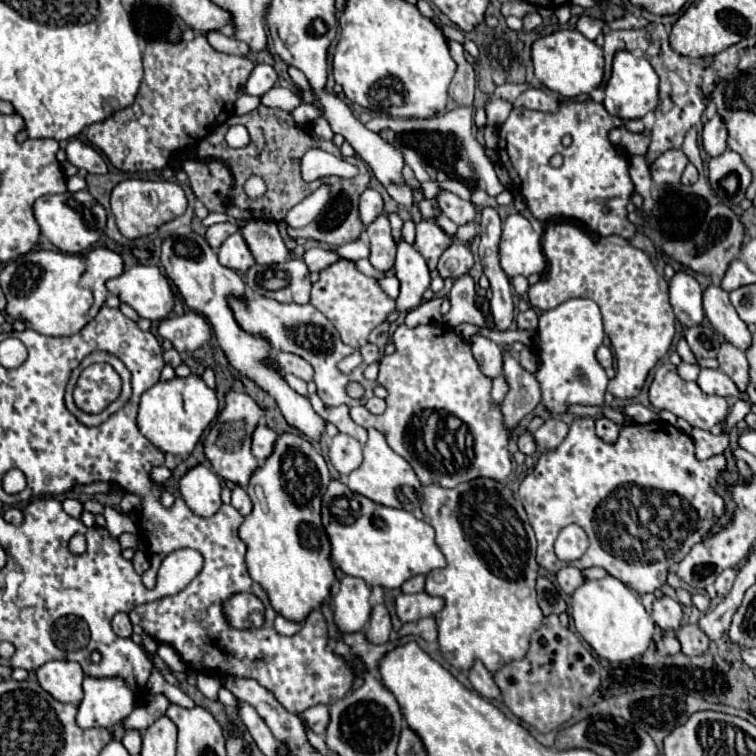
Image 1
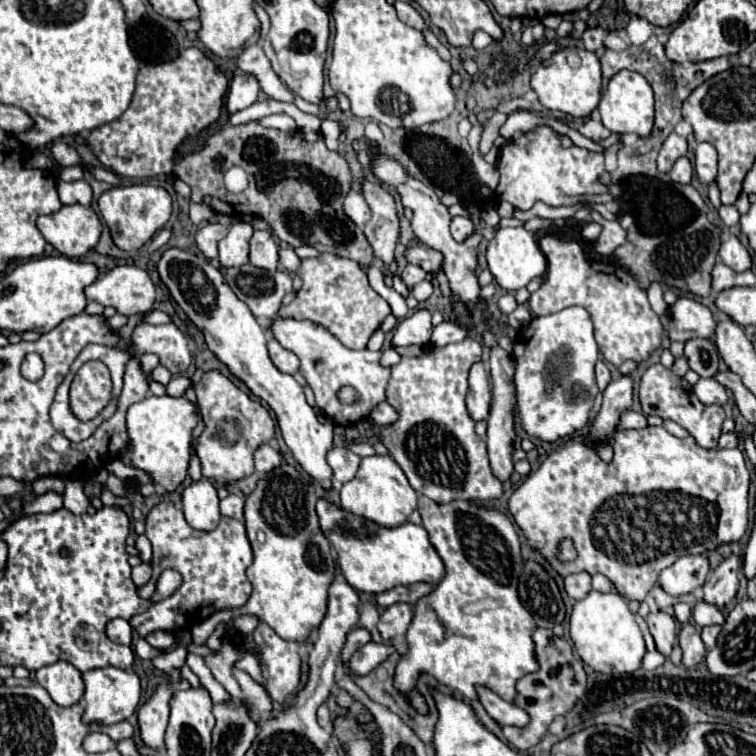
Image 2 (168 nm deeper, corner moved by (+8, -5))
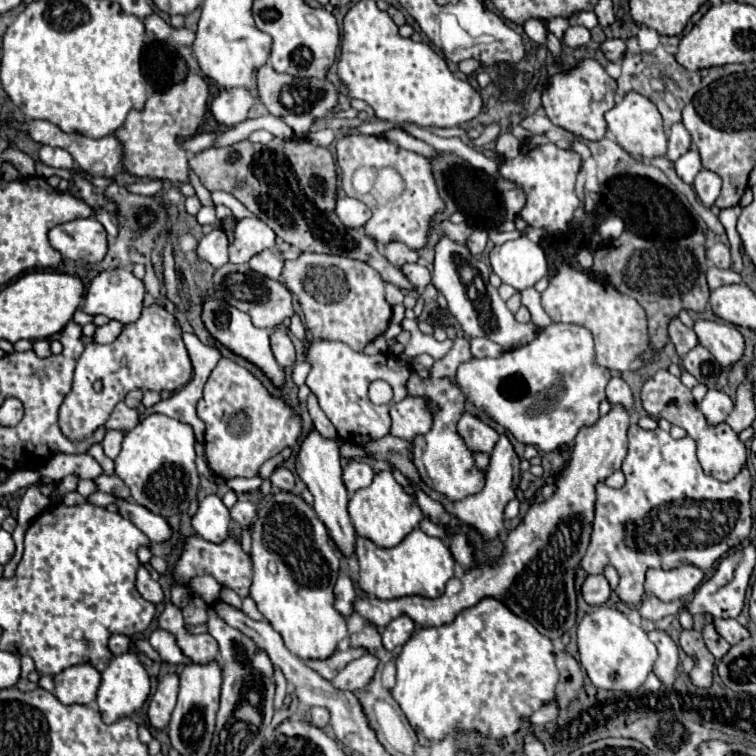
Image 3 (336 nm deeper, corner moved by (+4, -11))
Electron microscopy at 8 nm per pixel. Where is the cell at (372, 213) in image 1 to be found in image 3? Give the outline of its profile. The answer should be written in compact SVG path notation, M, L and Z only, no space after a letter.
M342 196L336 200L336 214L342 220L342 224L348 228L362 228L372 216L366 204L348 196Z

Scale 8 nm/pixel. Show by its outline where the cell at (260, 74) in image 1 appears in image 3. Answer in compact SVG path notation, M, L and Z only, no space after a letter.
M232 90L232 92L220 92L212 102L210 102L210 112L218 120L218 124L224 126L236 126L246 120L250 108L254 106L256 98L248 90Z

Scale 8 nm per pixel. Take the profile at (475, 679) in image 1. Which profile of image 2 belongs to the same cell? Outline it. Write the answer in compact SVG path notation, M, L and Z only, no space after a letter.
M476 686L478 692L478 700L482 702L482 706L486 708L486 712L500 724L500 726L524 726L528 722L528 714L524 710L520 710L518 706L502 700L498 694L494 694L492 690L484 688L484 686Z

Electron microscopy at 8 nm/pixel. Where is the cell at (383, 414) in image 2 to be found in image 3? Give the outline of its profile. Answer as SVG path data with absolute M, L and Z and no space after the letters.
M406 396L402 402L390 406L390 434L404 440L414 440L432 428L436 412L438 406L432 404L428 396Z

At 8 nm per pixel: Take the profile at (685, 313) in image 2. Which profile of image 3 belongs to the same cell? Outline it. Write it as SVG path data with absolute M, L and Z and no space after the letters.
M696 320L694 332L698 336L698 342L708 348L712 356L720 362L722 370L732 370L732 366L742 360L744 336L738 332L736 326L710 320Z

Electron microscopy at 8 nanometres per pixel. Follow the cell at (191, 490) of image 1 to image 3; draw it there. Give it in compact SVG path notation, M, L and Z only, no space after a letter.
M216 494L206 496L198 504L198 512L192 518L196 534L214 544L220 544L228 538L228 524L230 524L228 508Z

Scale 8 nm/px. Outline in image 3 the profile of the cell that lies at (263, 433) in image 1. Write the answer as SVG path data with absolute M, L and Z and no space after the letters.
M280 466L280 468L274 470L270 482L278 490L286 490L286 492L292 492L294 490L294 474L288 468L284 468L284 466Z

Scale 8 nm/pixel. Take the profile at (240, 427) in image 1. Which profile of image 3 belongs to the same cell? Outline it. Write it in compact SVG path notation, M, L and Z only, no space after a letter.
M222 358L204 384L204 394L196 404L198 418L206 424L206 460L210 470L224 478L258 476L260 466L282 452L286 446L296 446L302 436L302 418L292 406L272 396L266 386L244 366Z

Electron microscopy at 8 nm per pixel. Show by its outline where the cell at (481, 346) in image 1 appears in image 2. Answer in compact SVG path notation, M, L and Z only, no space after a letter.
M474 362L470 368L470 388L468 388L468 396L466 396L466 406L468 412L472 414L472 418L478 420L486 420L488 418L488 410L490 410L490 402L492 402L492 394L490 394L490 382L488 382L488 372L484 362Z

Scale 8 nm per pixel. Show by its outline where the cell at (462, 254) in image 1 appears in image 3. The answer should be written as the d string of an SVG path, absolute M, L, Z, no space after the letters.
M388 242L382 246L384 256L388 258L388 262L396 268L402 268L406 262L416 262L418 260L418 252L410 250L406 244L402 242Z

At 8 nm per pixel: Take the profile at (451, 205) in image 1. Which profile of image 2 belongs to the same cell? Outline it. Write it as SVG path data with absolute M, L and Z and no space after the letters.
M454 216L452 222L450 222L450 230L452 230L452 236L458 242L462 242L462 240L466 240L472 234L474 222L470 218L466 218L466 216Z

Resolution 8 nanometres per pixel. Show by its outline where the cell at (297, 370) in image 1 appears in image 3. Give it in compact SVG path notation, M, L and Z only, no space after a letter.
M274 328L270 332L270 342L272 342L272 352L274 358L278 360L280 366L292 366L294 364L294 344L288 336L286 328Z

